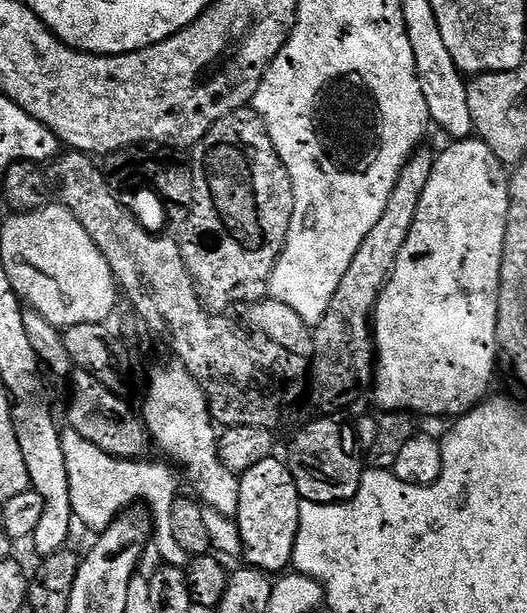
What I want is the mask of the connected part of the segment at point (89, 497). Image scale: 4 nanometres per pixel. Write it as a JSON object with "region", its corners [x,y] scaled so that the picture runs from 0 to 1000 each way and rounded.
{"region":[[[127,701],[118,706],[123,760],[131,767],[131,793],[135,794],[135,829],[142,834],[142,848],[161,860],[175,861],[180,871],[195,868],[214,850],[235,840],[237,832],[262,809],[277,816],[287,829],[287,856],[290,873],[290,897],[306,907],[304,915],[349,928],[361,922],[361,905],[336,887],[328,869],[326,832],[328,819],[338,814],[340,783],[334,773],[306,754],[279,754],[277,749],[239,749],[214,746],[199,734],[186,732],[176,723],[163,719],[142,703]]]}

